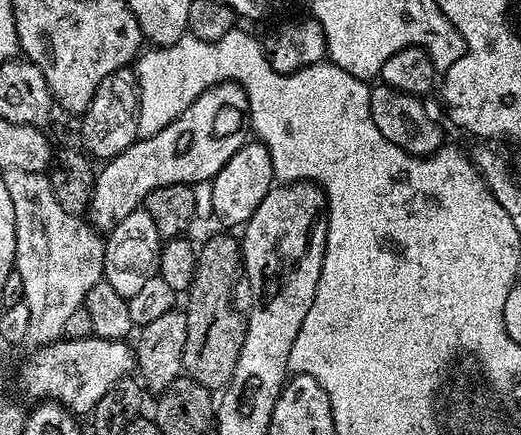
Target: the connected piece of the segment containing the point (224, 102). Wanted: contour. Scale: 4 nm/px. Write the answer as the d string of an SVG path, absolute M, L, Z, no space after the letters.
M234 81L203 90L174 122L150 138L133 142L96 171L88 221L98 231L108 232L131 216L131 212L142 209L146 196L155 192L155 188L167 184L205 184L214 179L233 156L234 144L225 141L239 126L246 125L248 109L243 87Z

